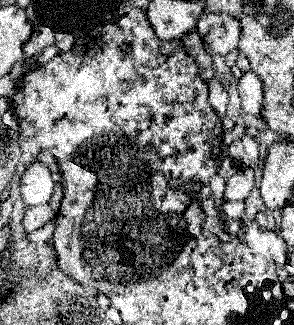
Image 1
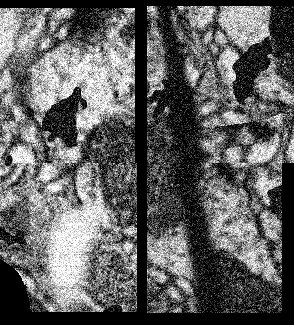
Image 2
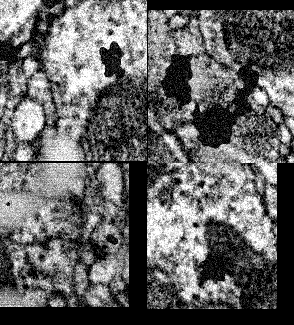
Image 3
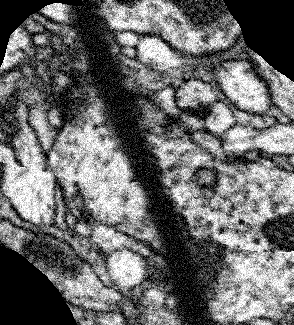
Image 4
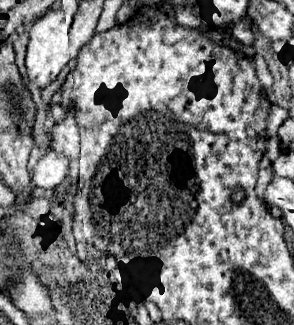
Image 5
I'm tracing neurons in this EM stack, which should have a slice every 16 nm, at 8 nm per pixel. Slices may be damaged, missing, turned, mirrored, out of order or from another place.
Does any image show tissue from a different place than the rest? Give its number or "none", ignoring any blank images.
none

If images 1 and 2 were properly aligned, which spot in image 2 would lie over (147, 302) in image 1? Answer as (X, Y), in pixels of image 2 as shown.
(179, 243)

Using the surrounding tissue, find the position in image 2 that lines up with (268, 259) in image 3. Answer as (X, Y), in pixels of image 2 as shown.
(266, 281)

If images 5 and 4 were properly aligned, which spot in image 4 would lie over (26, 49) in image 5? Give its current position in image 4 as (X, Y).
(14, 209)

